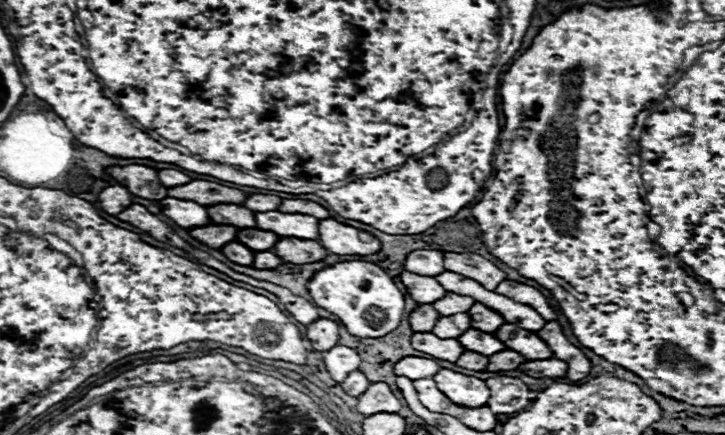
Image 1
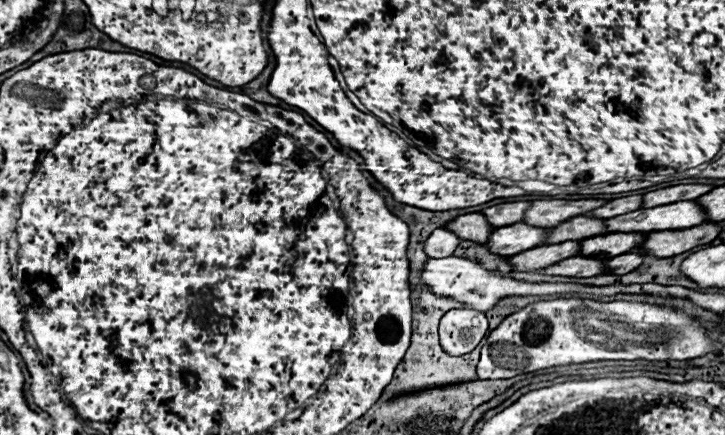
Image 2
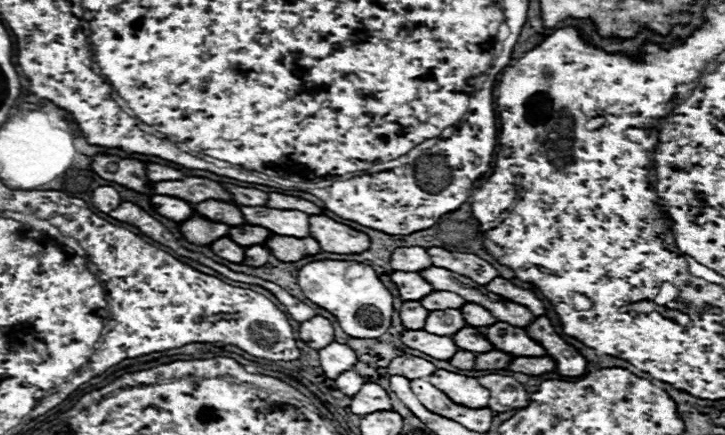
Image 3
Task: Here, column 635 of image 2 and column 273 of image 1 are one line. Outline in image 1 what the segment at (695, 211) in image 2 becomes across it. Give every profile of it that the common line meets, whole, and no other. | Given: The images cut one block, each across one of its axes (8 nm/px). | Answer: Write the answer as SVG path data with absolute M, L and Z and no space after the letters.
M256 212L256 228L270 230L280 238L302 238L302 240L318 240L318 224L320 220L305 214L284 212Z

